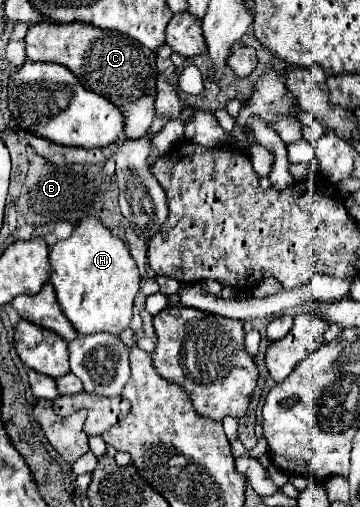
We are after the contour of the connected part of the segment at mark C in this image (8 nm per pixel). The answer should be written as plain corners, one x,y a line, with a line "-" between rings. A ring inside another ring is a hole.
41,22
31,24
25,36
27,56
33,62
57,62
67,66
85,88
109,98
113,104
123,108
127,116
127,138
137,140
149,134
151,122
155,118
155,52
137,40
115,32
103,30
83,22
71,24
55,24

